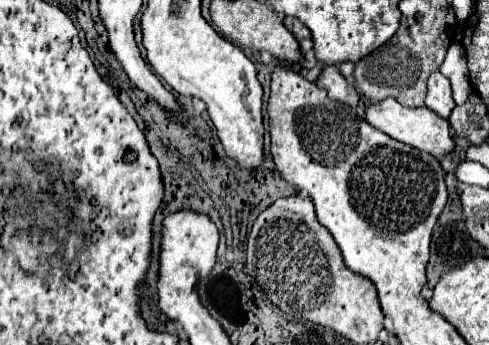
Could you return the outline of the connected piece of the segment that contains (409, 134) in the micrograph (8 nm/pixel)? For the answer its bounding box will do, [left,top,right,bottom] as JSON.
[366,99,456,159]

